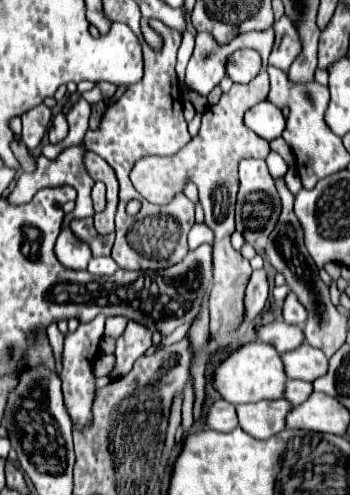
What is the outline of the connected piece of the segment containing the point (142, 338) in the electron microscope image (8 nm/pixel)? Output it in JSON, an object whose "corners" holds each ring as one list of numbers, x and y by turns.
{"corners":[[128,320,124,334,116,340,116,352,114,352,116,364,108,374,108,378,114,380,128,374,136,358,146,354,150,346,152,346,152,332,144,328,144,324,136,324,134,320]]}

